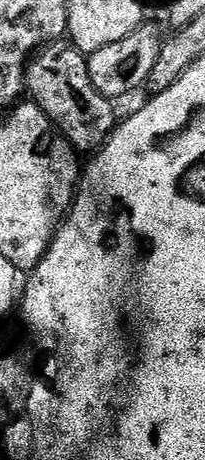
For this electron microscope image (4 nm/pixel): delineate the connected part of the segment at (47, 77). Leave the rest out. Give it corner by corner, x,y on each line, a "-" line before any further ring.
69,43
48,44
31,59
26,70
26,92
79,153
97,152
116,127
115,105
92,86
86,56

